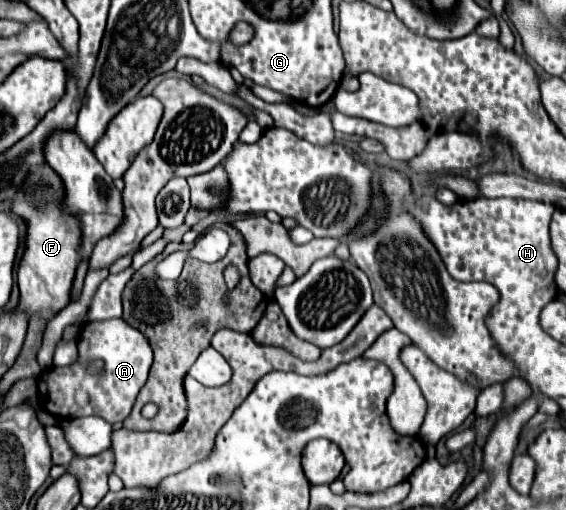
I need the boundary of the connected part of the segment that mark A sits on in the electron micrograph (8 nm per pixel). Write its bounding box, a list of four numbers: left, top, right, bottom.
[38,319,152,423]

